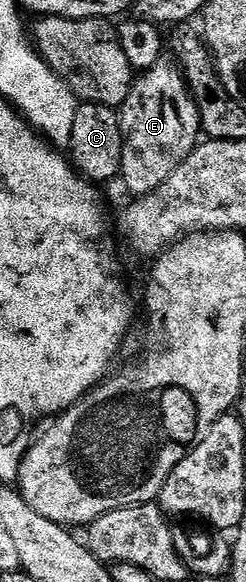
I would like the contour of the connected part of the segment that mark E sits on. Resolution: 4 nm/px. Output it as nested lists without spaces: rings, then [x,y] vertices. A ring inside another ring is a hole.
[[[173,61],[156,63],[149,71],[142,71],[134,78],[131,93],[119,108],[119,118],[121,135],[125,138],[119,179],[125,182],[133,197],[159,189],[192,153],[202,134],[195,101],[189,95],[181,68]]]

